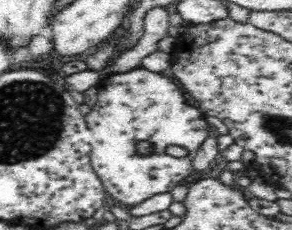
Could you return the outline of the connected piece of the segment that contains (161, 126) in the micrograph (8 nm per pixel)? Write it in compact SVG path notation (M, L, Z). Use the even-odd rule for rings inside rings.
M134 69L124 74L108 75L100 80L97 86L97 103L90 112L84 114L84 117L93 135L90 140L91 165L100 177L106 194L131 208L152 198L154 194L170 192L176 184L182 183L182 180L192 172L190 161L196 156L196 149L208 138L209 123L206 122L203 112L188 104L184 92L163 76L162 71ZM140 140L154 143L154 152L147 156L140 155L134 147ZM168 146L182 146L187 150L187 154L183 157L169 155L166 153Z

